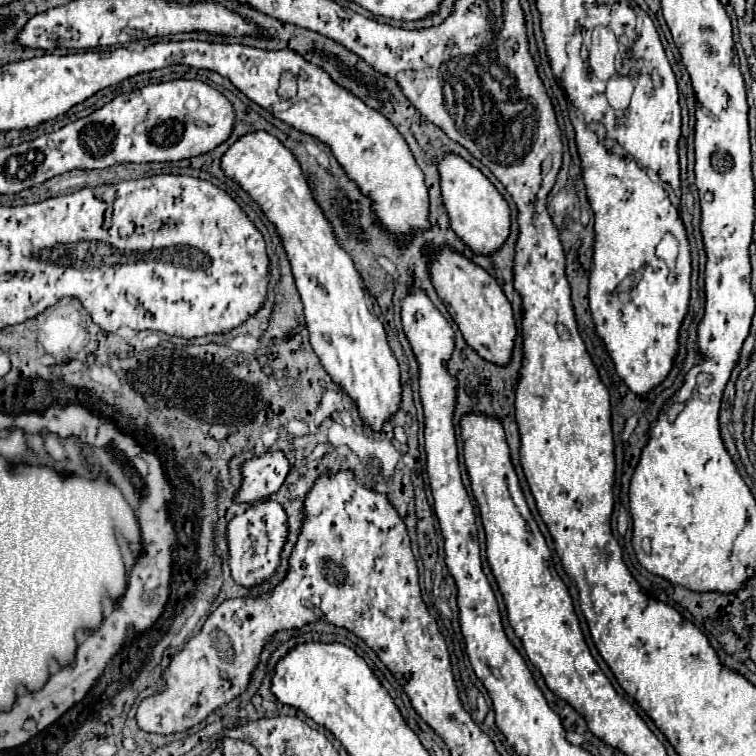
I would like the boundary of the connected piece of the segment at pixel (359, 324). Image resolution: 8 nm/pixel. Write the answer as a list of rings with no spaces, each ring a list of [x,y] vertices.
[[[258,130],[240,136],[220,158],[220,168],[250,194],[266,218],[276,226],[292,264],[294,280],[304,304],[310,344],[320,358],[320,364],[332,382],[354,400],[364,426],[380,432],[384,422],[400,410],[400,368],[386,342],[382,312],[374,296],[364,290],[352,258],[340,248],[330,222],[314,202],[298,160],[280,140]]]

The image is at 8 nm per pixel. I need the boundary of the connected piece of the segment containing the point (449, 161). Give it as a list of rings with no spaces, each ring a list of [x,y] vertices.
[[[444,154],[438,162],[440,188],[452,230],[478,254],[492,254],[510,234],[510,208],[496,186],[460,154]]]

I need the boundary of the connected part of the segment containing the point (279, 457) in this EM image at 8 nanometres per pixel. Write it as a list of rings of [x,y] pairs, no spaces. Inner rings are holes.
[[[272,450],[272,452],[266,452],[264,456],[248,460],[242,466],[244,480],[236,500],[254,504],[256,500],[270,498],[274,492],[278,492],[278,488],[286,480],[288,470],[290,470],[290,464],[280,450]]]

